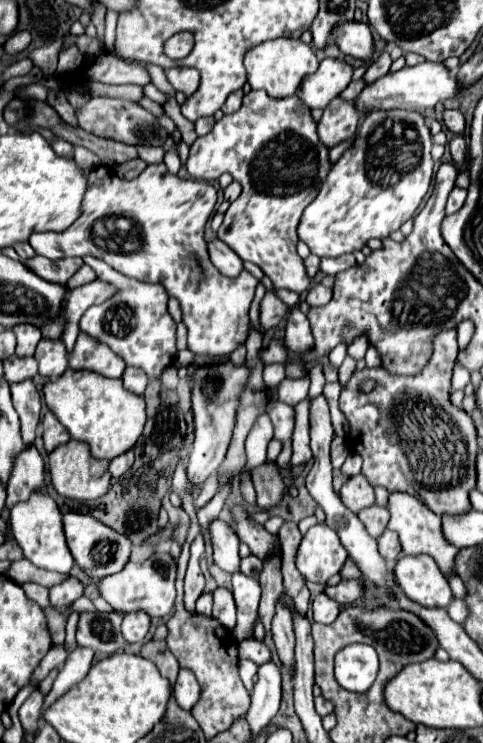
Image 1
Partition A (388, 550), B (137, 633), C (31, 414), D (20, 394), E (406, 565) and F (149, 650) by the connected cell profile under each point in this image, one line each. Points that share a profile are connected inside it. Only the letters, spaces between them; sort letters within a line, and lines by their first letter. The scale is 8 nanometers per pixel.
A
B
C D
E
F

